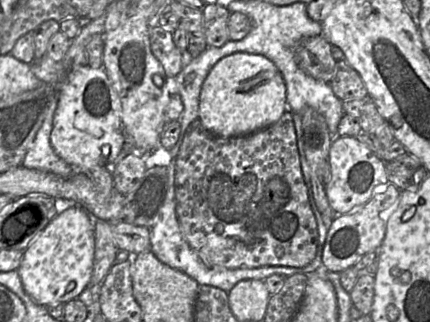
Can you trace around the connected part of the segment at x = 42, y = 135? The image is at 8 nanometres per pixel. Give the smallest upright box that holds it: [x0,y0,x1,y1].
[23,104,74,178]

